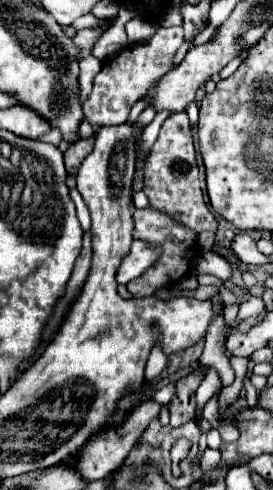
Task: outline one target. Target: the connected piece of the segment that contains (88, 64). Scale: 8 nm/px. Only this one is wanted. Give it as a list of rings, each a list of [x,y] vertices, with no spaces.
[[[87,55],[83,61],[81,61],[81,75],[79,75],[79,95],[81,95],[81,101],[85,101],[85,97],[89,95],[91,91],[91,81],[93,77],[101,71],[101,61],[93,55]]]

